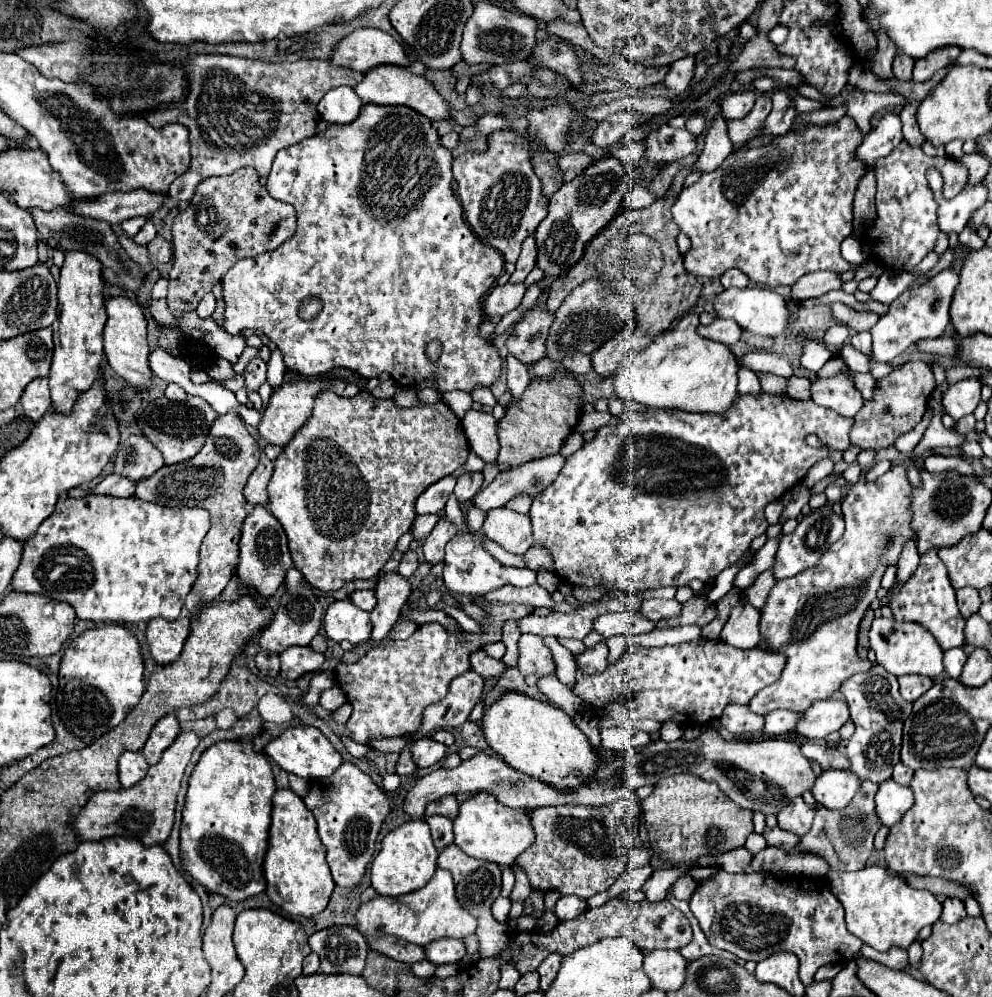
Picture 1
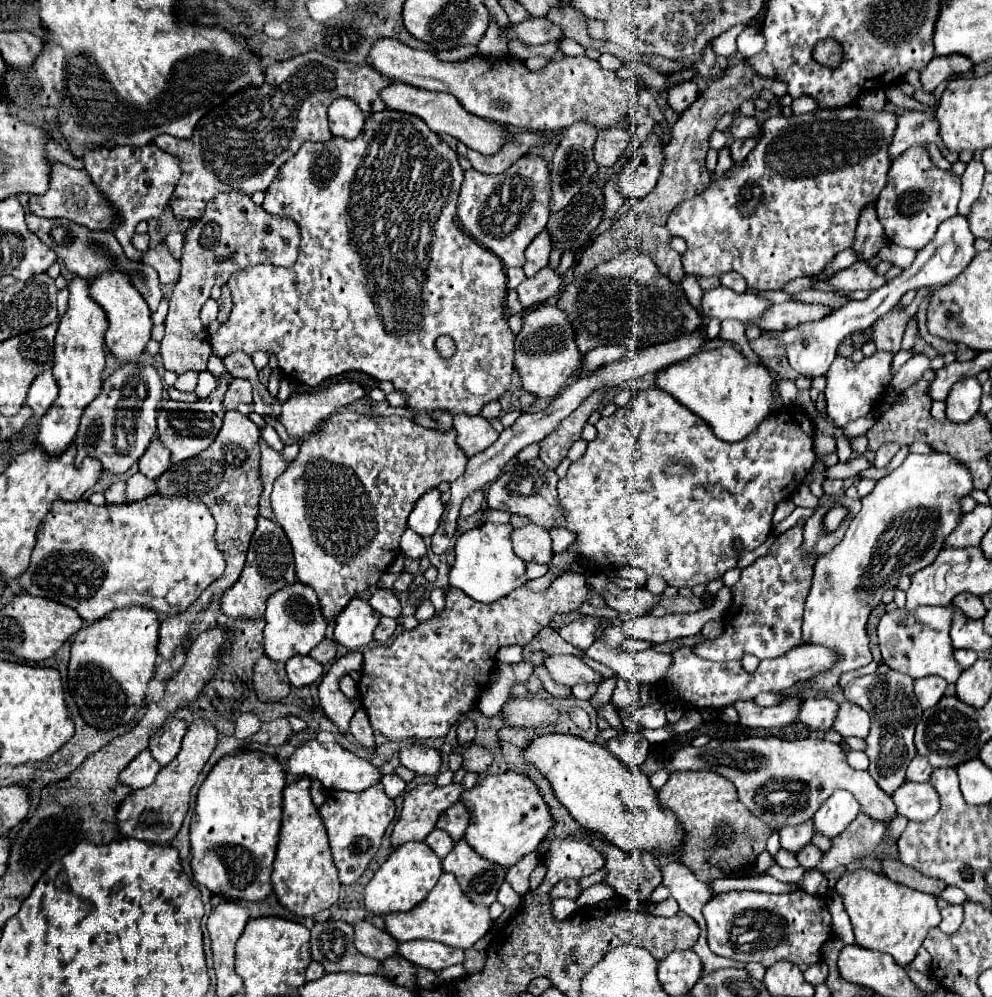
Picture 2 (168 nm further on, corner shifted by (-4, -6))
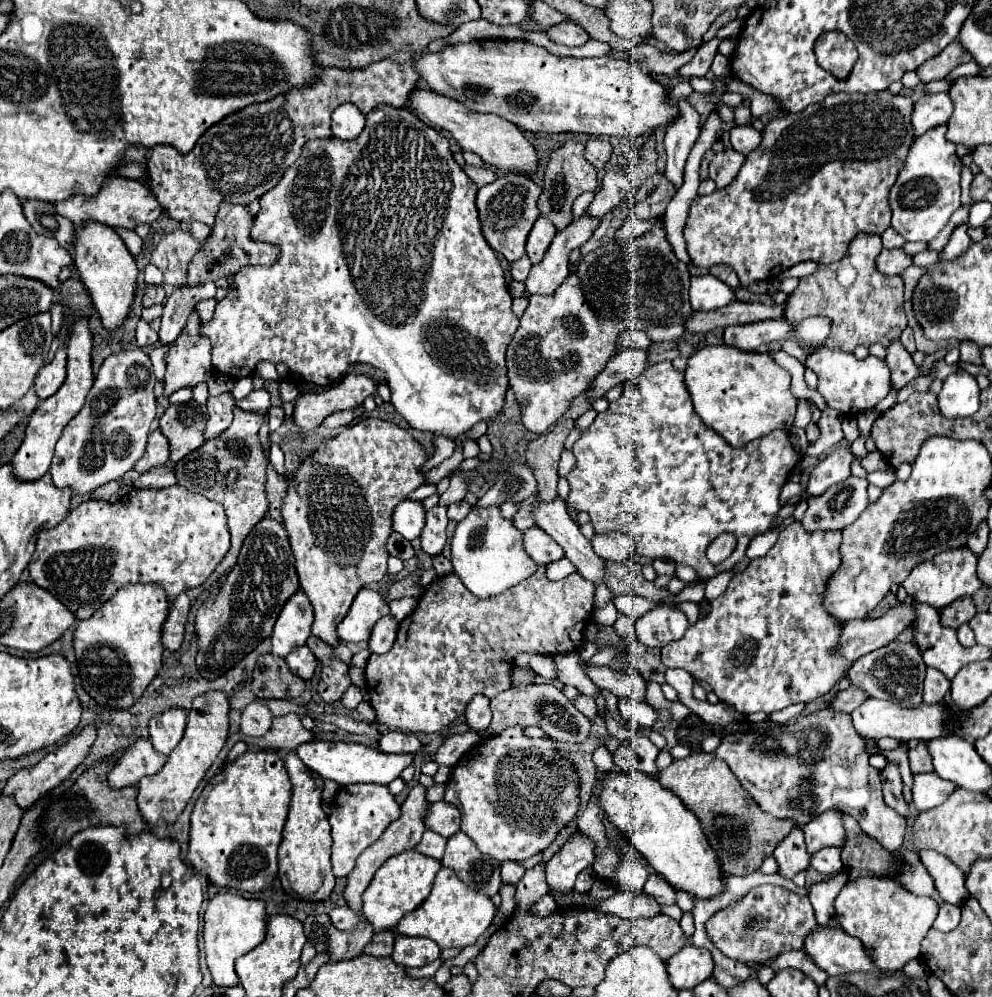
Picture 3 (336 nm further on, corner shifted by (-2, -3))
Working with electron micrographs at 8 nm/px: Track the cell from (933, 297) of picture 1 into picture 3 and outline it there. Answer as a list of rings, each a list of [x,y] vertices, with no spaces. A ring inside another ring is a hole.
[[[821,348],[807,358],[807,368],[811,368],[817,378],[817,390],[825,398],[827,406],[837,410],[843,416],[857,416],[863,410],[873,408],[879,400],[883,400],[891,390],[891,372],[885,360],[867,356],[865,360],[857,360],[853,354],[845,354],[833,348]]]

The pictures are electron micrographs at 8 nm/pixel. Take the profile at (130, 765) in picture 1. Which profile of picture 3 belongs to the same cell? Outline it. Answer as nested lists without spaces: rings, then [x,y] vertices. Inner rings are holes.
[[[139,740],[119,756],[117,764],[107,776],[107,782],[115,790],[123,786],[137,786],[141,778],[157,774],[165,760],[167,758],[161,756],[149,740]]]

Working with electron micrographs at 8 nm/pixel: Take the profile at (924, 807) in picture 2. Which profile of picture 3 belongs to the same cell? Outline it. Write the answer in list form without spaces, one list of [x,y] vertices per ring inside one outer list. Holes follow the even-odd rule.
[[[935,772],[931,774],[917,774],[913,776],[913,806],[923,812],[929,808],[939,806],[943,800],[947,800],[949,792],[953,792],[957,784],[943,780]]]

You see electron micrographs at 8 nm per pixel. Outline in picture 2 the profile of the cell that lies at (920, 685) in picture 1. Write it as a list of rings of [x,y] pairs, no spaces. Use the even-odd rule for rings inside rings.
[[[921,677],[915,681],[915,697],[919,699],[923,709],[929,709],[939,703],[945,695],[947,681],[943,677]]]

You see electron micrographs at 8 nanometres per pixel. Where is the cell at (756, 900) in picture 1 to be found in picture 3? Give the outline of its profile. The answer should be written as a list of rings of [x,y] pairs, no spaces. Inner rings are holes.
[[[763,884],[753,888],[751,892],[747,892],[743,898],[735,900],[731,906],[721,908],[719,912],[715,912],[709,920],[707,920],[707,934],[709,940],[731,960],[739,960],[743,964],[751,964],[751,962],[767,962],[767,960],[775,960],[779,954],[783,952],[791,952],[791,950],[801,950],[805,946],[805,938],[817,930],[817,920],[811,908],[811,902],[807,896],[799,896],[795,892],[789,892],[781,886],[775,884]]]

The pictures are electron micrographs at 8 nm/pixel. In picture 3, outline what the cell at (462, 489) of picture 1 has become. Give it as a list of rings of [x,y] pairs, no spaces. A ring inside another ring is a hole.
[[[461,500],[461,502],[455,502],[455,504],[451,504],[451,506],[449,506],[447,516],[449,516],[449,520],[461,522],[461,520],[469,514],[469,510],[471,510],[471,504],[467,504],[465,500]]]

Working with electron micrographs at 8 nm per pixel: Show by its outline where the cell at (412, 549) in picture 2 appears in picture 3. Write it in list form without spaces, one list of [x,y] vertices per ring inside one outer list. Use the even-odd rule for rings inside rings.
[[[393,532],[393,534],[389,536],[387,548],[389,548],[389,554],[391,554],[391,556],[397,556],[397,558],[401,558],[401,560],[409,560],[409,558],[415,556],[415,550],[413,550],[411,542],[405,540],[405,538],[403,538],[401,534],[397,534],[397,532]]]

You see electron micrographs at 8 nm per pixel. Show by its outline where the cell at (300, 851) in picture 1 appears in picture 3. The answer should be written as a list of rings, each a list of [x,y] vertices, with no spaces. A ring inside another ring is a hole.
[[[297,754],[285,760],[293,794],[289,804],[289,818],[283,828],[283,842],[279,846],[279,880],[287,892],[297,894],[301,900],[319,902],[329,898],[335,876],[331,872],[331,826],[321,806],[323,780],[313,770],[309,770]]]

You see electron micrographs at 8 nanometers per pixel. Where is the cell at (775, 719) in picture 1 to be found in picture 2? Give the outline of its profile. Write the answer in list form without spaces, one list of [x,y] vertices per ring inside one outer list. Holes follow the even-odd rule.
[[[807,697],[799,711],[799,721],[809,729],[827,731],[833,725],[837,713],[839,713],[837,701],[829,697]]]

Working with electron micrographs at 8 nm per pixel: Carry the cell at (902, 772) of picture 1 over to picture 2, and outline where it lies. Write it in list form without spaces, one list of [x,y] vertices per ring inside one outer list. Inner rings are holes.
[[[915,755],[915,759],[907,767],[907,781],[917,781],[917,783],[929,781],[931,771],[933,771],[931,763],[923,755]]]

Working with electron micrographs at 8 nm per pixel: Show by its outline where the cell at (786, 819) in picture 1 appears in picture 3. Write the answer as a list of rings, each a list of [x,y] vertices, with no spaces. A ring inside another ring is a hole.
[[[795,826],[775,848],[773,852],[777,864],[779,864],[779,872],[785,878],[793,878],[799,870],[807,870],[809,868],[809,854],[807,854],[807,846],[805,846],[805,836],[803,830],[799,826]]]

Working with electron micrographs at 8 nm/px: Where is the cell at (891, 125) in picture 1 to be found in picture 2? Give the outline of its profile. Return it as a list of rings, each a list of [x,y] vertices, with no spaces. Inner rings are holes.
[[[909,111],[899,117],[899,125],[897,125],[893,143],[889,145],[889,155],[897,157],[903,151],[907,151],[909,147],[925,145],[925,143],[935,143],[939,147],[939,151],[943,153],[943,157],[951,163],[955,163],[959,159],[959,155],[953,151],[947,151],[943,139],[939,139],[939,123],[937,123],[935,115],[933,113],[927,115],[927,113],[919,113],[919,111]]]

